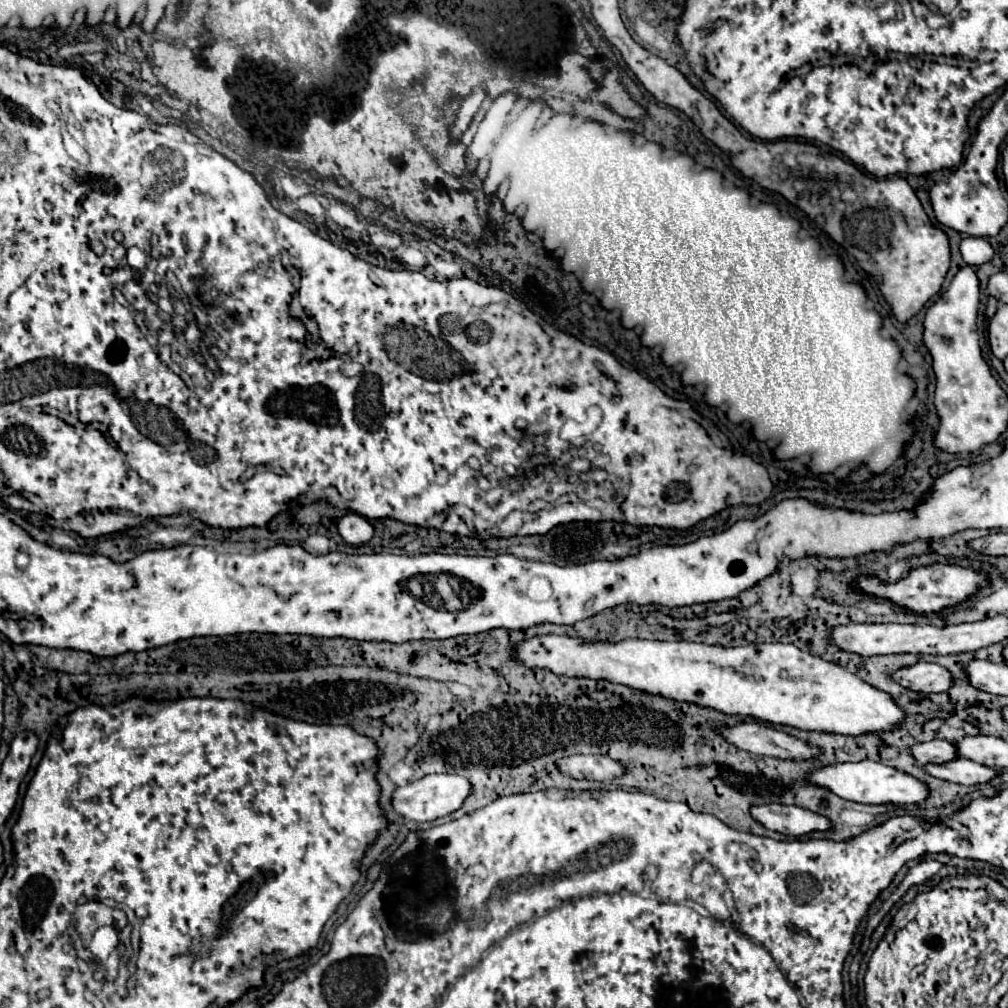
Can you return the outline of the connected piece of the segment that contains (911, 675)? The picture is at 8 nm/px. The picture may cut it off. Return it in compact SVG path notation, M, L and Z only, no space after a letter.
M924 661L896 669L890 675L890 679L910 691L916 691L916 693L946 691L952 681L950 673L944 667L940 667L936 663L924 663Z

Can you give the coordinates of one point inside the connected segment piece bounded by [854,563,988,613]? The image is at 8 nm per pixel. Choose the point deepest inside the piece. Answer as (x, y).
(925, 589)

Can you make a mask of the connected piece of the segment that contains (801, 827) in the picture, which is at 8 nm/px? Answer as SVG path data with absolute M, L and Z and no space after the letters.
M782 803L750 805L750 815L756 821L760 821L766 829L784 835L806 835L812 831L830 829L830 821L826 817L794 805L782 805Z

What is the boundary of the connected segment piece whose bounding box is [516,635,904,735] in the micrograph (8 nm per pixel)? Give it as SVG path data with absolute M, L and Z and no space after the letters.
M542 635L522 641L516 649L518 659L530 667L550 669L558 675L570 677L592 677L608 679L614 683L628 685L654 695L664 695L674 701L688 701L702 707L714 707L726 715L746 715L764 719L768 723L790 725L806 731L820 733L840 733L840 735L862 735L872 731L888 731L902 723L904 713L884 691L866 685L856 675L848 673L844 667L824 661L818 655L800 651L794 645L784 643L760 643L744 647L718 647L702 645L690 641L646 641L646 639L626 639L620 643L582 643L580 639Z

